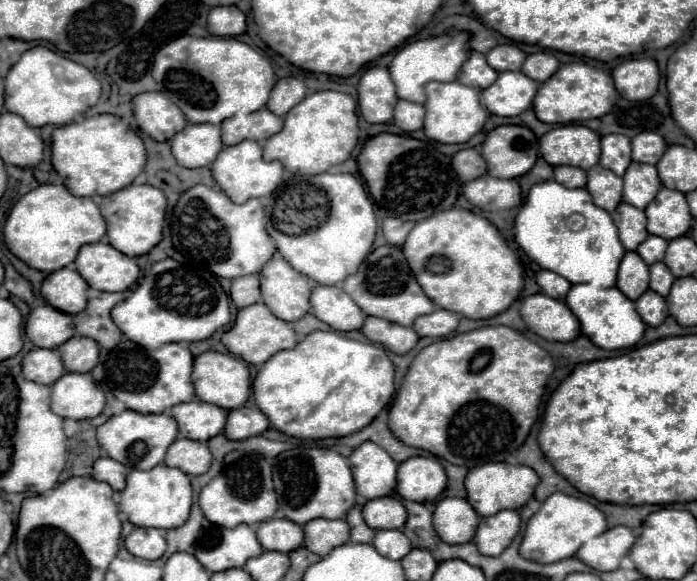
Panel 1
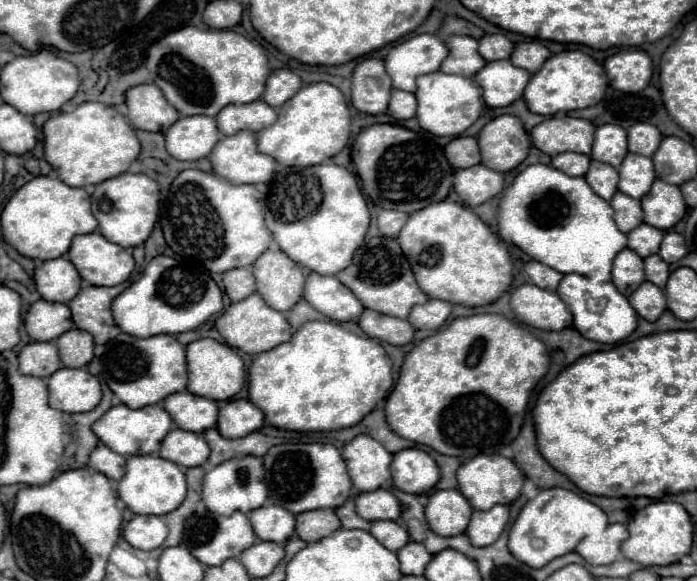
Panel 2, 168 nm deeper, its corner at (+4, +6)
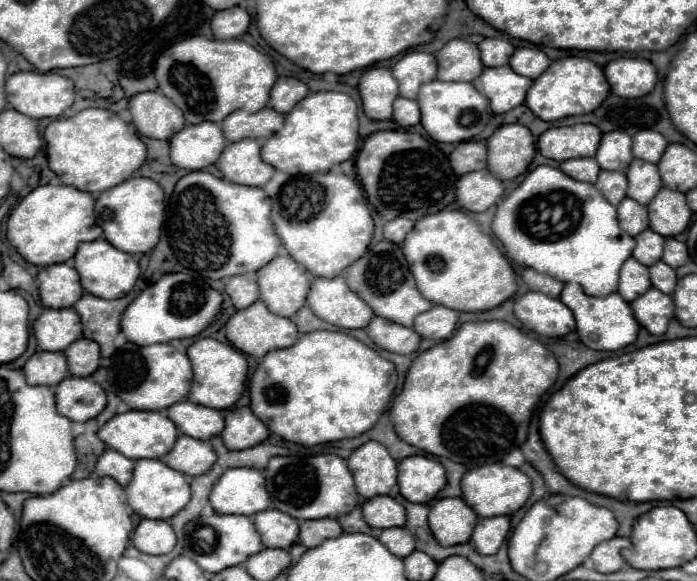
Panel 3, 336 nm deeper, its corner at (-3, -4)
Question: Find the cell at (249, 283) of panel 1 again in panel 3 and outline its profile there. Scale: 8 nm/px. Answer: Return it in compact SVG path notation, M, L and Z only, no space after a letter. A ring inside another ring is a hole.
M254 273L228 277L226 279L226 293L230 295L236 309L246 309L254 301L258 301L258 287L256 287Z

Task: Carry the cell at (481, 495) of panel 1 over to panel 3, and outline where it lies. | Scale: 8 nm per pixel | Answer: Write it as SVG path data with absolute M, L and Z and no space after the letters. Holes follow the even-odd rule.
M486 463L470 469L462 477L462 497L480 517L512 515L530 497L530 477L516 467L508 467L502 463Z

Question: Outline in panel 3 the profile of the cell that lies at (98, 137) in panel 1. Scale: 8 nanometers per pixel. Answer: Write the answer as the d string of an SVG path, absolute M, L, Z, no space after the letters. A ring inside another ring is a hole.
M84 109L68 119L54 119L46 131L46 153L50 169L64 185L80 191L106 191L126 181L146 159L146 145L140 141L134 125L124 123L108 109Z

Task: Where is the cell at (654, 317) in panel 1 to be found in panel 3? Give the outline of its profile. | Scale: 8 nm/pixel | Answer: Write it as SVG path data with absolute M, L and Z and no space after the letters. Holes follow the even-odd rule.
M650 287L644 295L634 299L630 303L636 321L648 329L652 335L662 335L674 317L674 303L672 297L658 291L656 287Z

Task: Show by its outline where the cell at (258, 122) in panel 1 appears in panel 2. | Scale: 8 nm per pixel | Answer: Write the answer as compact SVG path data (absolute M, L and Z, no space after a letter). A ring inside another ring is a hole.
M253 101L247 105L227 105L217 115L217 127L223 135L233 135L237 131L261 131L277 121L277 111L265 101Z

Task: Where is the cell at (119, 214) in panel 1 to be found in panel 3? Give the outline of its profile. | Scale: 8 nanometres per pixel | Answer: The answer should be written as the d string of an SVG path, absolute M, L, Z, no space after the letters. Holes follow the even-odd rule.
M130 177L124 183L102 191L96 199L96 225L102 227L104 237L116 249L130 255L148 253L156 247L164 223L164 191L148 177Z

